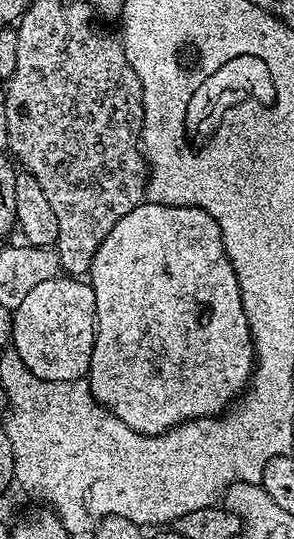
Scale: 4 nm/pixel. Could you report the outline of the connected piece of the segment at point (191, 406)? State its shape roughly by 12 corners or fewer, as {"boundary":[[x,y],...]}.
{"boundary":[[139,204],[92,259],[88,389],[157,436],[256,351],[206,210]]}

